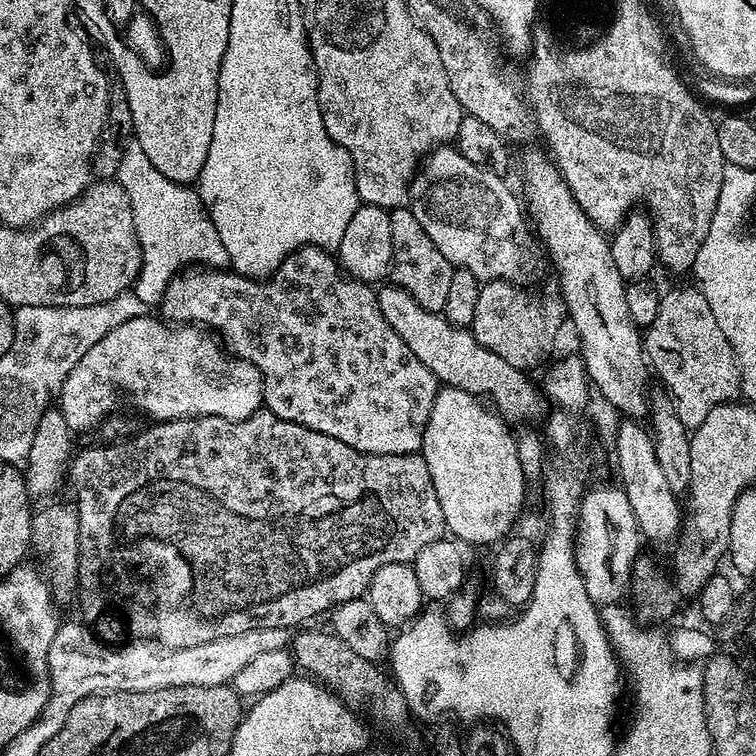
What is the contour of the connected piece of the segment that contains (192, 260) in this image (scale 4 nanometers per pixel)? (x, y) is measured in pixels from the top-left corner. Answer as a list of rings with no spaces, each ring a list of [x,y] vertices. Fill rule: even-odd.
[[[132,138],[123,147],[123,156],[119,160],[118,170],[115,174],[117,183],[123,186],[130,198],[131,209],[134,215],[135,233],[138,234],[139,248],[142,250],[142,262],[146,262],[146,248],[158,248],[162,258],[170,264],[169,278],[167,282],[171,282],[173,277],[186,267],[206,267],[210,270],[222,270],[229,265],[229,255],[222,243],[222,238],[218,235],[218,230],[214,227],[214,222],[209,218],[208,211],[205,210],[204,203],[201,201],[199,191],[196,191],[189,185],[174,183],[173,180],[166,178],[164,174],[152,168],[150,158],[146,157],[146,152],[142,146],[138,144],[136,139]],[[218,244],[220,254],[212,254],[212,246]]]

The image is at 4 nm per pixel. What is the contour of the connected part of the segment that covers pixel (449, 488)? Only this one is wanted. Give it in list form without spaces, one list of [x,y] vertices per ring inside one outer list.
[[[441,387],[430,410],[430,422],[426,422],[422,455],[430,470],[430,478],[434,478],[434,490],[438,490],[438,506],[442,506],[444,527],[449,533],[453,532],[451,535],[457,541],[495,545],[515,529],[512,527],[524,508],[526,481],[522,462],[518,462],[518,446],[513,429],[495,408],[481,397],[466,394],[466,390]]]

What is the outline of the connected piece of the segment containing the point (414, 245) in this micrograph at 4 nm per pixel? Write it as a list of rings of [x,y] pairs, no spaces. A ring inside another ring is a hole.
[[[411,207],[391,209],[388,217],[390,218],[390,238],[394,242],[391,283],[406,290],[406,294],[410,294],[410,298],[414,298],[414,302],[418,302],[422,310],[443,313],[446,298],[450,295],[450,278],[454,271],[451,262],[442,258],[438,246],[430,242],[430,234],[422,230],[422,222],[414,218]]]

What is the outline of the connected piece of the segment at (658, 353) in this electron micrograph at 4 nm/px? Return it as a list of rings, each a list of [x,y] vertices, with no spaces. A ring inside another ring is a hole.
[[[695,287],[665,291],[660,298],[658,318],[647,325],[642,339],[651,371],[660,375],[659,383],[671,396],[677,417],[687,429],[702,426],[714,406],[735,401],[741,395],[740,367],[734,350],[714,319],[710,302]]]

